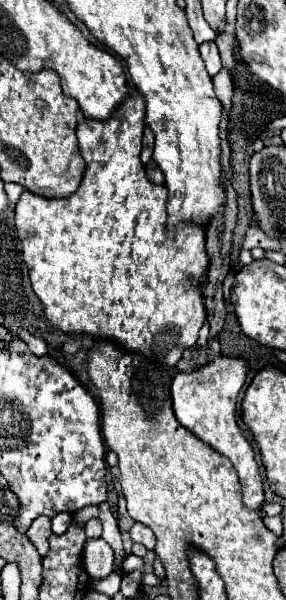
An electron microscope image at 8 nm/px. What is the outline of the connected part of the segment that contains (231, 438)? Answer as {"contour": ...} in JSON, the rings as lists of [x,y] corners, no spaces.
{"contour":[[[221,355],[191,373],[175,373],[171,381],[171,399],[179,423],[185,429],[189,429],[193,435],[197,435],[201,441],[215,447],[215,451],[231,459],[235,471],[239,473],[239,481],[243,485],[243,503],[251,511],[259,513],[265,499],[263,481],[259,475],[259,467],[255,463],[253,447],[243,437],[235,419],[237,395],[245,383],[245,377],[247,377],[247,363],[243,359]]]}

